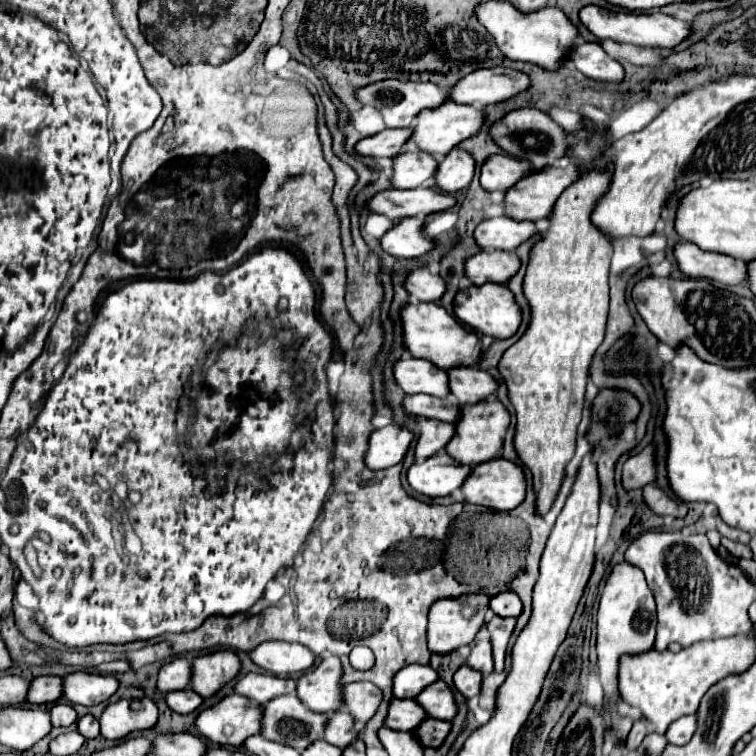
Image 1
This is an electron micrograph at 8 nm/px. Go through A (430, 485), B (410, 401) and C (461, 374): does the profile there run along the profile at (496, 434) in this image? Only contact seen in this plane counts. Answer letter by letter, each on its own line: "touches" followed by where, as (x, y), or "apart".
A: touches (456, 460)
B: touches (458, 415)
C: touches (476, 401)

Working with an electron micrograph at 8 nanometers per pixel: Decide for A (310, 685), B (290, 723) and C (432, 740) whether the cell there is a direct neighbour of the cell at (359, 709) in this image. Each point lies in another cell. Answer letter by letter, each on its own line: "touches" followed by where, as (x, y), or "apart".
A: touches (340, 695)
B: apart
C: apart

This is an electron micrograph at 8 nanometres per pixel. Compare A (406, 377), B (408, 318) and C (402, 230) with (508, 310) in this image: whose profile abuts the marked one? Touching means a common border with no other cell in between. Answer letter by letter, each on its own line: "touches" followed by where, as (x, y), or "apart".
A: apart
B: touches (464, 323)
C: apart

